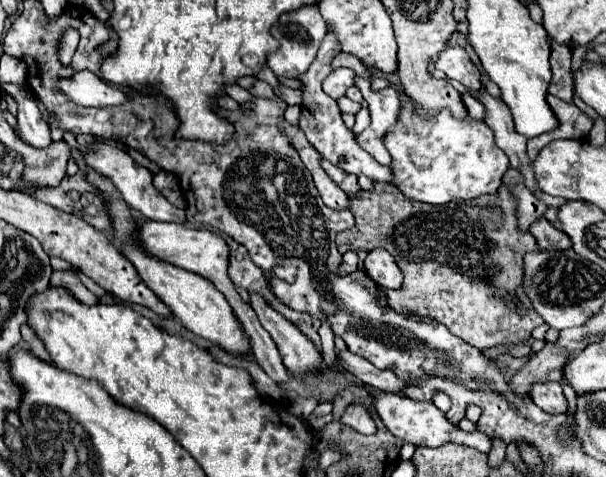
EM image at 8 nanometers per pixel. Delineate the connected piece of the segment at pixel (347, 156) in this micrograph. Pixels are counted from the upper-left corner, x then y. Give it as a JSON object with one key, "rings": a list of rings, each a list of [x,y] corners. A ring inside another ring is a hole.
{"rings":[[[330,32],[330,34],[326,34],[326,38],[322,40],[322,46],[318,48],[316,60],[310,64],[310,68],[306,70],[306,74],[302,74],[302,78],[298,78],[298,82],[302,84],[302,104],[300,104],[302,112],[300,112],[298,126],[300,126],[300,130],[306,134],[308,142],[314,144],[314,148],[316,148],[322,156],[328,158],[334,166],[342,168],[344,172],[350,172],[350,174],[356,174],[356,176],[366,174],[366,176],[372,178],[372,180],[392,182],[392,174],[390,174],[388,166],[382,166],[382,164],[374,162],[374,158],[370,158],[370,154],[366,154],[366,152],[358,146],[354,134],[344,126],[344,122],[342,122],[342,118],[340,118],[340,110],[338,110],[338,106],[336,106],[336,100],[332,100],[330,96],[326,96],[326,94],[322,92],[322,80],[330,74],[330,70],[332,70],[332,68],[330,68],[330,62],[332,62],[332,58],[334,58],[336,54],[340,54],[340,44],[338,44],[338,40],[334,38],[334,34]],[[316,126],[320,126],[322,130],[316,132]]]}

